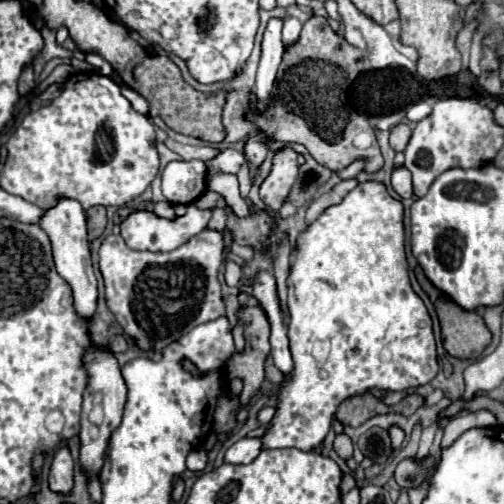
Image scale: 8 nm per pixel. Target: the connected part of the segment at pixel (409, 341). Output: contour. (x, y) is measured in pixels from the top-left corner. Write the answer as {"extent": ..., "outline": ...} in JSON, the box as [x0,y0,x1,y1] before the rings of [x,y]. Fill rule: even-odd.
{"extent":[260,182,438,452],"outline":[[[364,182],[364,184],[358,184],[352,192],[348,192],[340,204],[330,206],[318,220],[308,224],[306,230],[300,232],[300,236],[296,238],[296,258],[290,266],[290,276],[286,280],[286,284],[288,284],[288,316],[290,316],[288,338],[290,338],[290,352],[292,352],[294,368],[290,374],[284,376],[284,380],[280,384],[276,414],[270,420],[264,436],[260,438],[262,448],[300,448],[300,450],[310,452],[324,442],[324,438],[330,430],[334,412],[342,400],[356,396],[356,394],[362,394],[366,390],[374,390],[374,388],[388,390],[388,392],[390,390],[400,392],[400,390],[424,386],[436,376],[436,372],[438,372],[438,360],[436,358],[438,356],[436,356],[436,344],[434,344],[434,334],[432,334],[432,320],[430,320],[430,314],[428,314],[424,302],[420,300],[418,294],[414,294],[414,290],[410,286],[408,262],[406,262],[406,252],[404,252],[402,216],[404,216],[402,202],[394,200],[386,192],[386,186],[382,182]]]}

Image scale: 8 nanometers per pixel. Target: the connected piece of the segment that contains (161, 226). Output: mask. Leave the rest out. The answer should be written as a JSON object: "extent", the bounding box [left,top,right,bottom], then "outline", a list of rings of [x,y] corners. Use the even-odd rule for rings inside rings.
{"extent":[120,206,212,252],"outline":[[[188,206],[188,212],[186,216],[182,218],[176,218],[176,220],[166,220],[166,218],[158,218],[156,214],[152,212],[134,212],[130,214],[122,224],[120,224],[120,230],[122,230],[122,238],[124,242],[132,248],[132,250],[148,250],[148,252],[170,252],[170,250],[176,250],[178,246],[182,246],[184,242],[188,242],[192,236],[200,234],[208,220],[212,216],[212,210],[198,210],[196,206]]]}

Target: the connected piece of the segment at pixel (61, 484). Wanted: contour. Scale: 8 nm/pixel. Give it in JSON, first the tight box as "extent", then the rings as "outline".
{"extent":[50,442,74,492],"outline":[[[62,442],[56,450],[50,466],[50,488],[54,492],[70,492],[74,478],[74,460],[70,456],[70,448]]]}

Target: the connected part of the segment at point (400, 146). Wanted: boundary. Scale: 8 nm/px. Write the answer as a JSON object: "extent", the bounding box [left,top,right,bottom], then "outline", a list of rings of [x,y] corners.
{"extent":[390,124,412,152],"outline":[[[398,124],[396,128],[390,130],[390,146],[396,152],[402,152],[406,148],[410,136],[412,136],[412,128],[408,124]]]}

